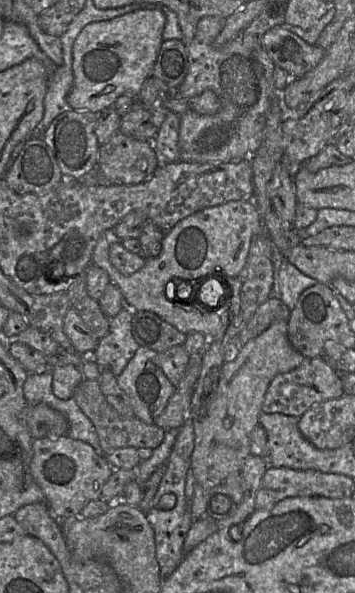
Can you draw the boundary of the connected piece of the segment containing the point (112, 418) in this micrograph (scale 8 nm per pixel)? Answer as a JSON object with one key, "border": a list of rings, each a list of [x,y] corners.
{"border":[[[84,379],[77,387],[73,396],[77,405],[93,423],[102,451],[107,456],[118,448],[134,447],[157,448],[164,440],[165,429],[155,424],[147,424],[137,417],[125,417],[119,414],[106,400],[98,380]]]}

